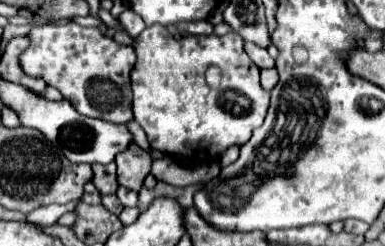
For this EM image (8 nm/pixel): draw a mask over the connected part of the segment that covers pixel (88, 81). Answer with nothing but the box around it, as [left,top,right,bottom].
[21,23,137,123]

